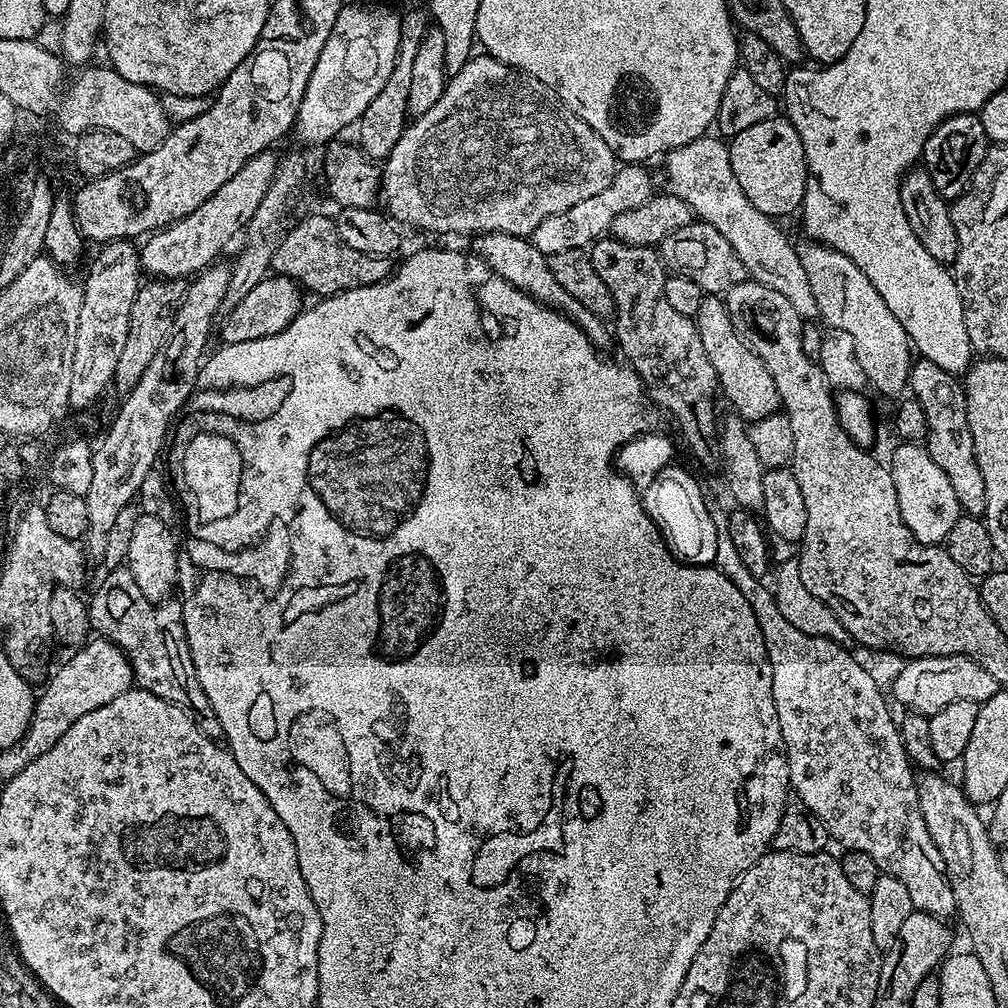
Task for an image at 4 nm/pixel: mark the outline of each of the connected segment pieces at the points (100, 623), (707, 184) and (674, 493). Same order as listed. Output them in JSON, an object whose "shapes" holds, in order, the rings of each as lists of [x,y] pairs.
{"shapes":[[[[127,566],[111,569],[107,575],[92,600],[90,596],[88,616],[93,629],[103,639],[114,642],[124,651],[139,687],[186,710],[202,734],[212,740],[223,741],[222,722],[218,722],[218,714],[214,714],[214,706],[210,706],[210,698],[206,698],[206,690],[202,690],[194,670],[181,605],[146,598],[146,594],[138,590],[134,574],[130,574]]],[[[712,134],[699,136],[694,142],[676,148],[663,157],[664,176],[668,179],[667,191],[671,195],[682,198],[686,206],[690,206],[693,217],[699,218],[705,224],[712,224],[714,230],[718,230],[718,234],[722,234],[722,238],[726,238],[726,242],[734,246],[734,254],[742,258],[751,279],[757,280],[762,286],[770,286],[770,290],[778,290],[782,298],[790,298],[790,306],[798,310],[801,318],[808,322],[812,322],[812,319],[815,321],[818,313],[814,290],[810,290],[810,278],[806,278],[806,270],[802,270],[802,262],[796,253],[796,244],[788,241],[787,234],[776,225],[779,223],[773,217],[754,210],[750,198],[742,194],[742,186],[738,186],[738,178],[734,178],[734,166],[730,166],[728,144],[723,139],[713,136]]],[[[671,464],[652,480],[650,486],[641,491],[644,512],[660,532],[661,540],[668,552],[689,567],[713,565],[717,556],[717,530],[705,502],[705,489],[686,470]]]]}

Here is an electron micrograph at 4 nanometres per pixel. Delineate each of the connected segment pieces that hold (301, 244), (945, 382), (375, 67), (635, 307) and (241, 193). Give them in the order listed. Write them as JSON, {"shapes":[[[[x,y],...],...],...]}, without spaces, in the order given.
{"shapes":[[[[308,216],[300,221],[294,228],[289,227],[284,233],[282,242],[278,250],[274,250],[271,271],[277,276],[287,276],[301,289],[317,292],[317,297],[336,296],[339,292],[354,290],[362,286],[374,286],[382,282],[387,276],[391,276],[394,271],[394,264],[387,256],[371,256],[362,254],[362,250],[354,250],[351,246],[346,246],[342,238],[338,238],[335,219],[329,216]]],[[[920,358],[912,365],[910,392],[922,406],[922,410],[926,410],[926,447],[930,458],[938,462],[939,468],[946,470],[961,509],[967,515],[983,517],[986,510],[986,482],[982,482],[982,470],[978,470],[974,438],[970,438],[968,397],[963,383],[957,377],[944,372],[942,366],[934,366],[934,362]]],[[[345,3],[338,18],[334,18],[334,30],[318,54],[314,74],[306,82],[306,94],[298,106],[294,125],[294,136],[308,144],[327,145],[335,141],[343,128],[359,121],[360,116],[374,102],[378,90],[386,86],[390,70],[398,58],[398,38],[400,37],[401,13],[391,12],[372,4],[363,8],[360,4]]],[[[601,238],[591,245],[590,255],[594,270],[613,295],[614,340],[624,351],[623,359],[640,375],[649,401],[676,419],[693,454],[700,460],[711,456],[713,459],[718,448],[718,385],[714,366],[706,358],[695,319],[678,314],[666,298],[666,269],[659,251],[615,238]]],[[[269,150],[259,152],[226,186],[221,186],[198,210],[186,214],[186,218],[175,220],[167,228],[153,232],[143,241],[139,249],[140,266],[149,277],[162,280],[179,280],[191,278],[207,268],[217,259],[216,256],[236,235],[247,229],[250,218],[254,218],[254,210],[258,210],[258,202],[266,198],[266,190],[276,173],[277,153]]]]}

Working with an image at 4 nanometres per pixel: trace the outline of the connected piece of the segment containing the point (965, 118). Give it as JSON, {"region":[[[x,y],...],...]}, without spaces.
{"region":[[[963,112],[949,116],[936,127],[924,147],[922,167],[930,174],[930,182],[934,182],[934,190],[938,190],[942,199],[949,202],[958,200],[963,192],[968,191],[972,176],[979,170],[989,147],[979,115]]]}

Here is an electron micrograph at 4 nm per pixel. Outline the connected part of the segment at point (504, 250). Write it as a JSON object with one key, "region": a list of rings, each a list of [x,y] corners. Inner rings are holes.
{"region":[[[487,232],[475,235],[472,242],[474,242],[473,253],[486,261],[496,274],[533,297],[540,304],[560,311],[568,319],[575,321],[597,349],[602,350],[604,346],[611,345],[612,334],[609,329],[606,330],[605,321],[592,314],[582,302],[576,300],[559,285],[548,264],[549,259],[537,247],[534,247],[531,239],[516,235],[502,235],[500,232]]]}

